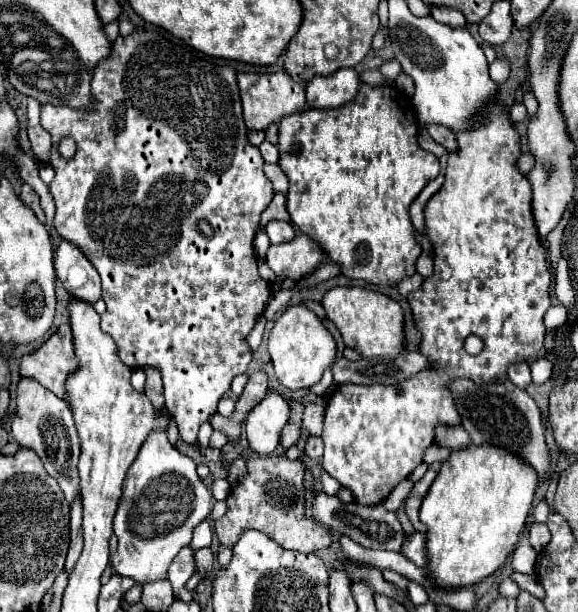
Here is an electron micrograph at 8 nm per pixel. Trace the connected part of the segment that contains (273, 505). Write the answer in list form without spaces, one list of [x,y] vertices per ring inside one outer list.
[[[283,456],[253,458],[247,462],[249,476],[239,482],[227,496],[229,512],[215,520],[215,532],[223,546],[233,548],[241,532],[255,528],[275,540],[281,548],[299,552],[317,552],[331,544],[331,532],[317,524],[313,518],[305,516],[305,468],[299,460],[287,460]]]

